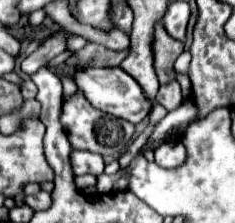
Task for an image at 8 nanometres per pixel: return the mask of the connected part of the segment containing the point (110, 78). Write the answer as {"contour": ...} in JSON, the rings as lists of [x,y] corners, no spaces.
{"contour":[[[112,67],[112,69],[82,69],[74,73],[74,83],[76,87],[82,91],[82,95],[88,99],[88,103],[108,115],[114,115],[118,119],[126,119],[130,123],[140,123],[152,109],[152,103],[144,97],[140,85],[120,67]]]}

